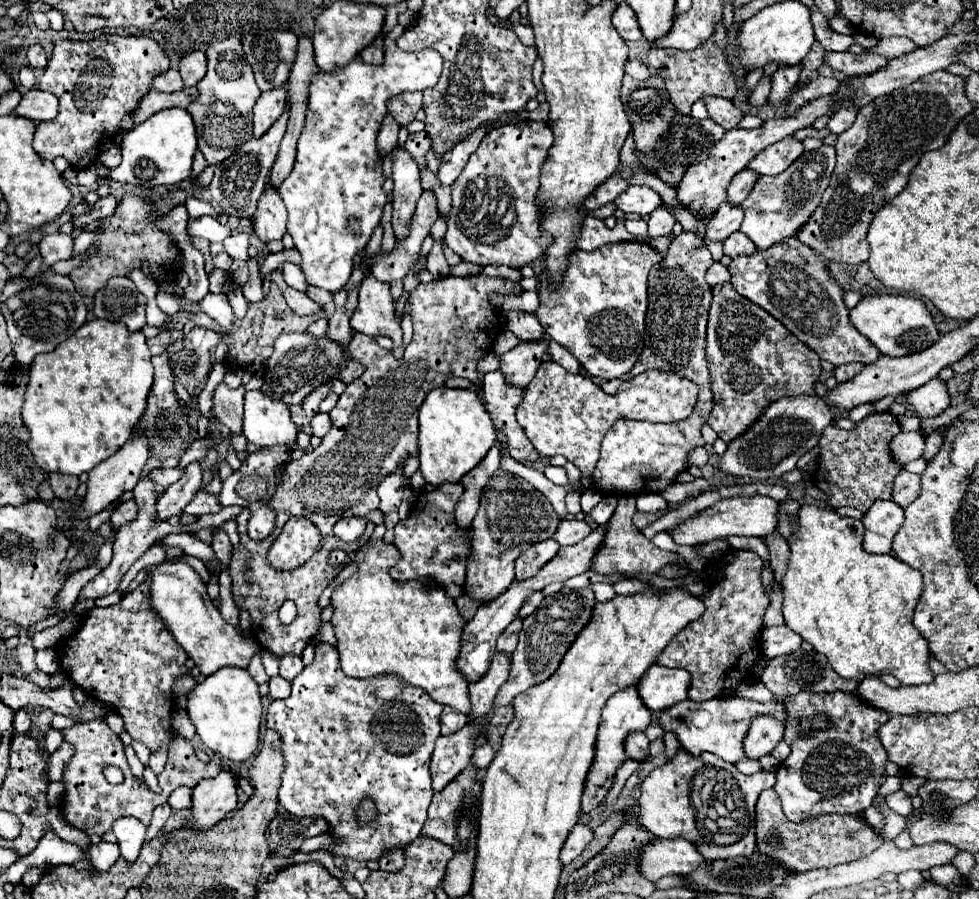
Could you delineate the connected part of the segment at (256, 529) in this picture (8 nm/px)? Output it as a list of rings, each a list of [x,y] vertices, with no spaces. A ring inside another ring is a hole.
[[[260,448],[248,456],[248,460],[224,480],[222,492],[220,492],[220,504],[222,506],[242,506],[242,508],[252,508],[252,538],[262,540],[266,538],[272,528],[274,528],[274,512],[268,510],[268,500],[274,496],[276,490],[276,478],[274,478],[274,468],[280,462],[288,460],[288,452],[284,448]]]

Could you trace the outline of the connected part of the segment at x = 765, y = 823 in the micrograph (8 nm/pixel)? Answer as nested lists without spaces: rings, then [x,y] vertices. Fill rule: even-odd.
[[[764,790],[756,804],[756,846],[760,854],[770,856],[780,862],[788,872],[806,872],[818,868],[830,868],[838,864],[848,864],[872,854],[882,844],[876,830],[860,816],[850,814],[828,814],[814,820],[790,822],[784,812],[776,792]]]

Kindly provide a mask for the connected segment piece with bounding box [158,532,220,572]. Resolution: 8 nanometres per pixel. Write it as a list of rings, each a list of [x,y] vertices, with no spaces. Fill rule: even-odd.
[[[180,532],[180,534],[166,534],[162,540],[158,540],[158,544],[164,548],[164,550],[170,550],[170,548],[180,548],[184,554],[190,554],[190,556],[196,556],[204,562],[210,562],[212,568],[216,572],[220,572],[220,564],[216,562],[216,556],[214,556],[214,550],[204,544],[202,540],[194,538],[192,534],[188,532]]]

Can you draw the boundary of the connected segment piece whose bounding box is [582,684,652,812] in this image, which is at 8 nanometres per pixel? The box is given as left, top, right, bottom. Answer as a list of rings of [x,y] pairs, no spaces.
[[[632,684],[632,688],[622,688],[620,692],[612,694],[604,706],[602,712],[602,722],[598,728],[598,738],[596,738],[596,756],[594,756],[594,764],[588,772],[586,778],[586,788],[582,794],[582,810],[590,812],[592,808],[596,808],[604,796],[608,794],[612,782],[614,782],[614,774],[618,770],[618,766],[626,760],[624,754],[624,738],[628,736],[628,732],[634,730],[644,730],[652,720],[652,712],[646,708],[646,704],[640,700],[638,694],[638,684]]]

